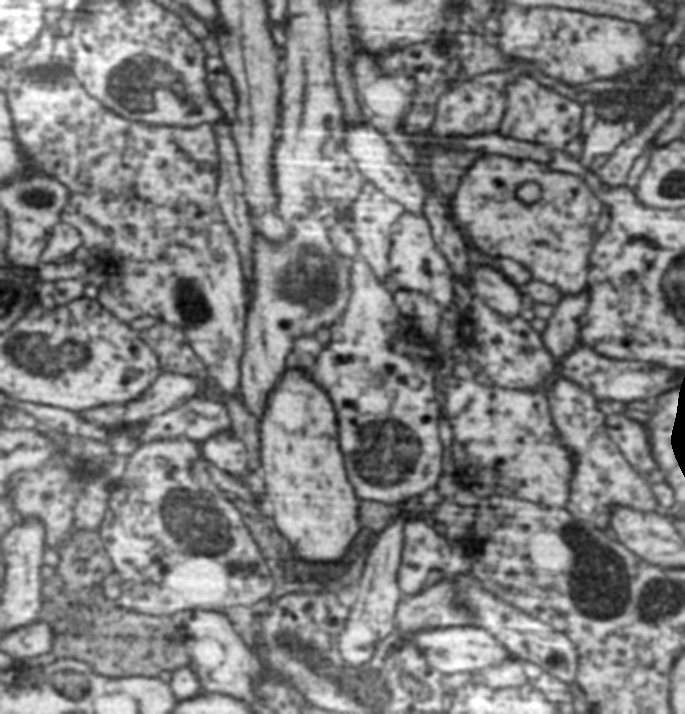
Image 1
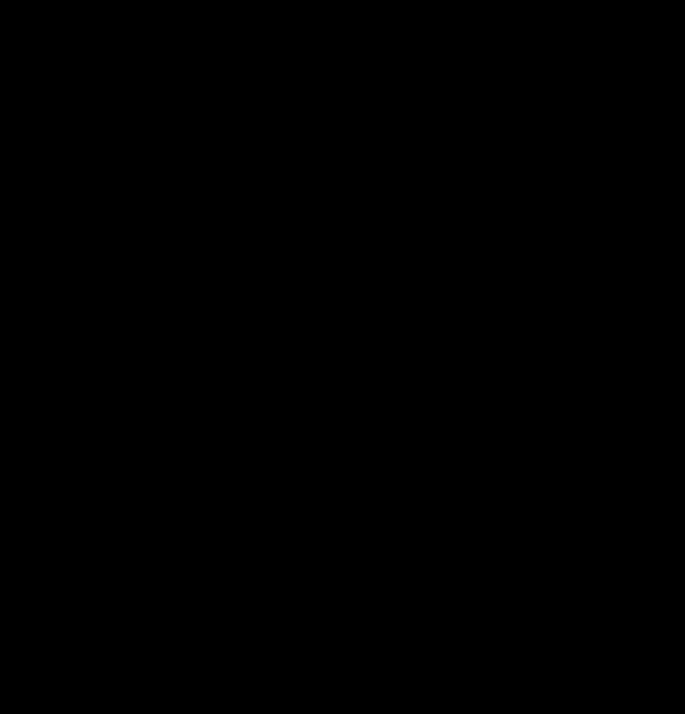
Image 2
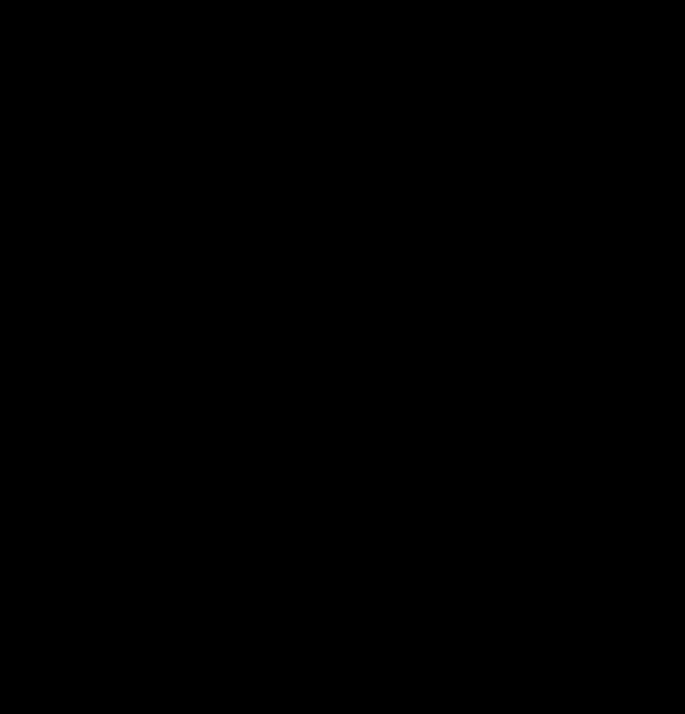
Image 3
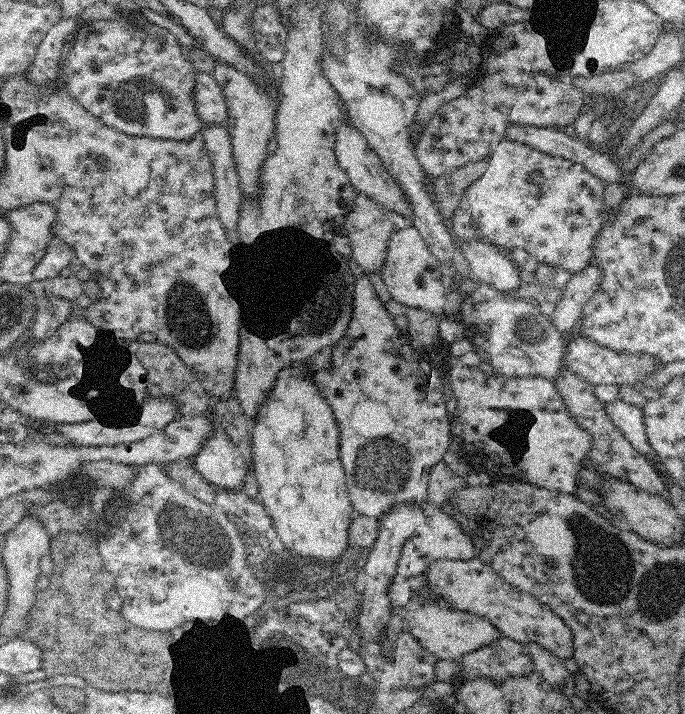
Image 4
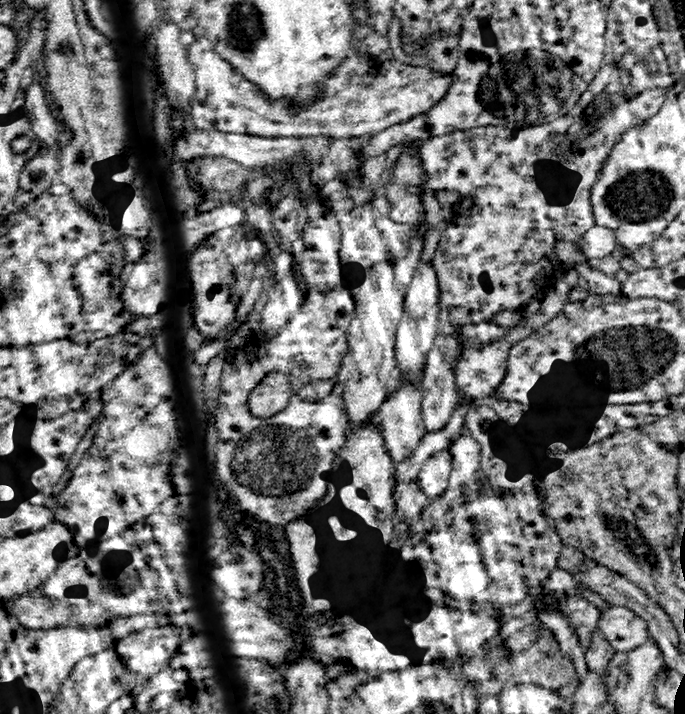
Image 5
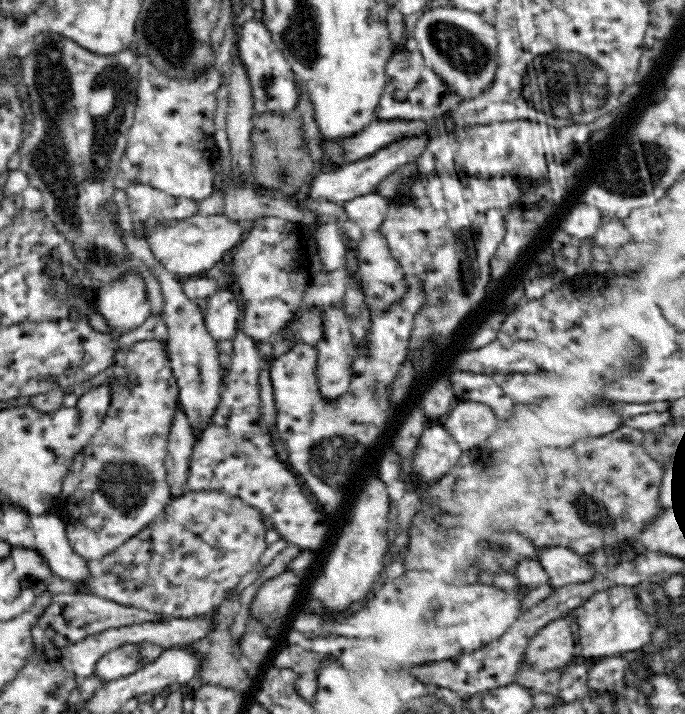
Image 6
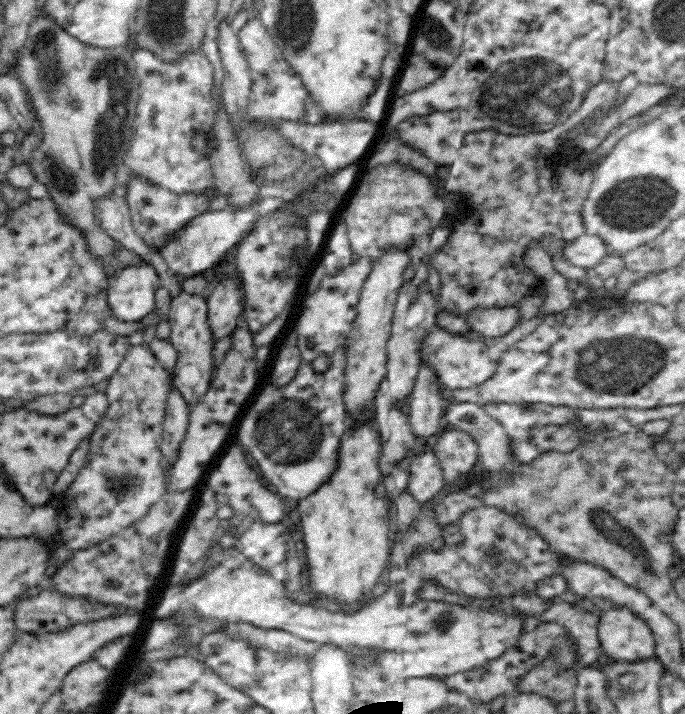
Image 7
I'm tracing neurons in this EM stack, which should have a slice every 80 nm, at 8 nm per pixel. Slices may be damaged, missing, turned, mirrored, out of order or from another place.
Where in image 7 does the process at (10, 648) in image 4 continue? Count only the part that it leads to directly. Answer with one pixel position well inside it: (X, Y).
(622, 635)

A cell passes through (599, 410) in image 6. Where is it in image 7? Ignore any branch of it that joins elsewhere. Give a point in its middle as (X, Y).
(562, 438)

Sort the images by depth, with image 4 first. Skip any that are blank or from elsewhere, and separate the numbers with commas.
4, 1, 5, 7, 6

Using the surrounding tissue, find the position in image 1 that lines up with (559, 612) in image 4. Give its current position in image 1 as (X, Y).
(555, 627)

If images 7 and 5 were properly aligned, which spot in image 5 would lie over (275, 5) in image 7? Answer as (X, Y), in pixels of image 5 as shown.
(226, 20)

